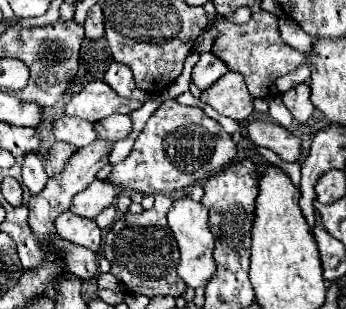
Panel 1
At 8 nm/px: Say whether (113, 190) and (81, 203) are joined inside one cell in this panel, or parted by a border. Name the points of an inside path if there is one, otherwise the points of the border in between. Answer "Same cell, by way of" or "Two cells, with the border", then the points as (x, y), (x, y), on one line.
Same cell, by way of (96, 196)

